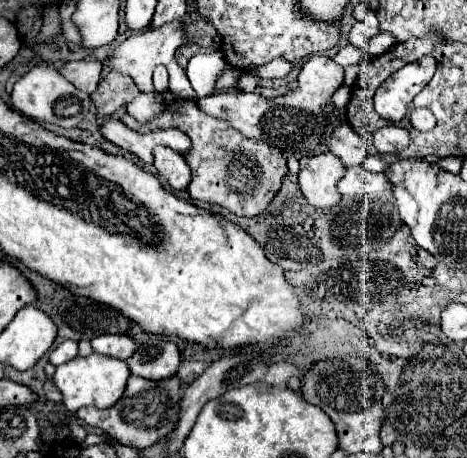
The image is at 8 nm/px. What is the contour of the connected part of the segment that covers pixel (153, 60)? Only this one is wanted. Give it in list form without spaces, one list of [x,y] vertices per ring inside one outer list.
[[[170,22],[170,26],[162,26],[162,30],[146,30],[146,32],[136,32],[130,34],[124,42],[120,42],[114,50],[110,50],[106,62],[110,64],[112,70],[120,72],[120,74],[128,74],[130,78],[134,78],[134,82],[138,84],[138,88],[142,92],[150,92],[150,84],[152,84],[152,72],[158,64],[168,68],[170,74],[170,82],[174,84],[174,88],[170,88],[170,92],[174,94],[174,98],[182,98],[182,100],[190,100],[196,98],[188,76],[184,72],[184,68],[176,62],[176,50],[186,42],[186,34],[184,28]]]

